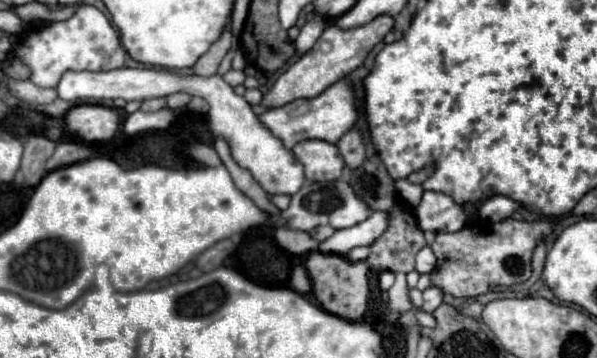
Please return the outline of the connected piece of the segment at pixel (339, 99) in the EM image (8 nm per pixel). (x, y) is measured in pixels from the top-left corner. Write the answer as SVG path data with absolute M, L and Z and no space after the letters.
M343 78L337 84L329 86L323 94L309 98L309 100L295 100L291 104L285 104L281 108L271 108L257 116L263 126L271 130L273 136L277 136L285 148L293 148L297 142L303 140L325 140L335 144L345 132L353 128L357 122L357 110L353 104L353 88Z

